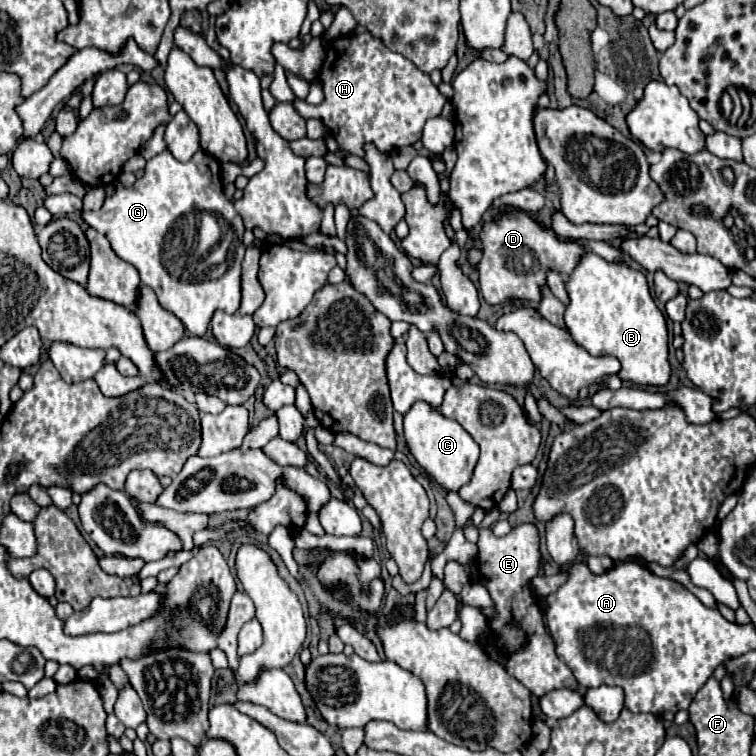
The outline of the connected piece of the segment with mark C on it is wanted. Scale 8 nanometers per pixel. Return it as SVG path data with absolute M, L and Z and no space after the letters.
M416 401L404 415L404 439L418 465L446 491L458 491L470 481L480 449L458 421L442 417L442 413L438 409L430 409L426 401Z

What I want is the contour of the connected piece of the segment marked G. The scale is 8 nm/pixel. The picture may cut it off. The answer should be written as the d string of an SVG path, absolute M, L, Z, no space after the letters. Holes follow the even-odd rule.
M170 151L154 155L146 161L144 175L132 187L118 187L98 211L82 211L82 221L108 237L114 253L138 269L142 283L154 289L158 303L174 313L190 335L202 337L216 309L226 313L238 311L244 259L244 245L240 245L240 239L244 225L232 201L222 191L218 161L208 153L198 151L186 163L174 159ZM200 211L218 213L234 227L230 229L228 257L218 265L210 263L210 259L196 261L194 251L198 239L194 231Z

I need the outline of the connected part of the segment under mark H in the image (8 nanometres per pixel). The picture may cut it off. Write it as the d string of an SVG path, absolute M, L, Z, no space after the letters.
M354 33L334 41L324 57L320 69L320 83L324 101L320 105L296 107L306 119L320 119L338 143L340 157L364 157L364 145L374 143L382 153L392 153L406 147L408 141L418 141L422 127L430 117L440 115L446 97L412 61L394 53L370 37L370 33Z

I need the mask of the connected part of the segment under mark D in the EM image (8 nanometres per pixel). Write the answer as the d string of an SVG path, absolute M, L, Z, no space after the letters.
M508 209L494 221L488 221L480 233L480 241L484 251L480 261L480 285L482 297L490 305L514 297L526 299L528 303L542 301L542 285L546 285L548 271L554 269L568 277L574 265L578 265L578 257L586 253L578 241L560 241L552 229L538 225L536 219L518 209Z

